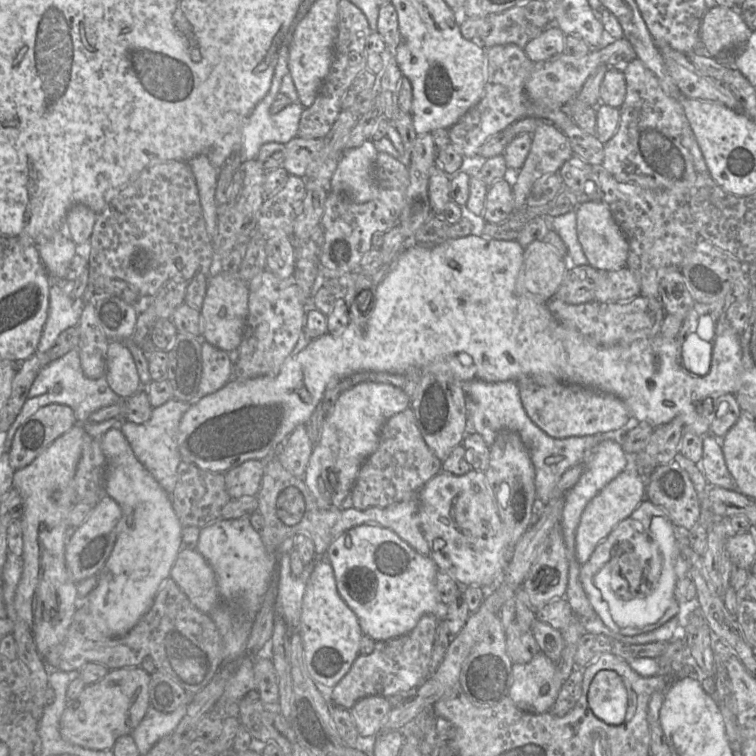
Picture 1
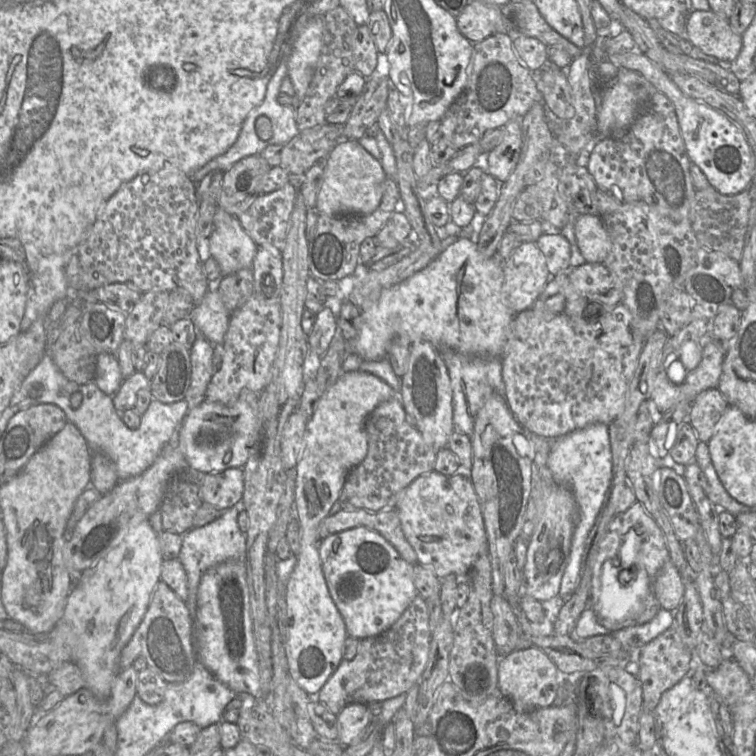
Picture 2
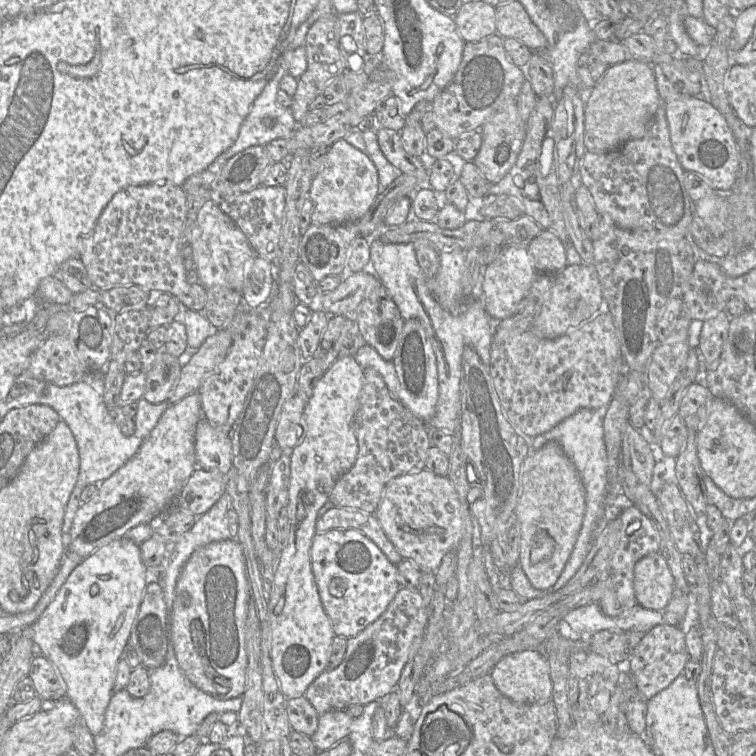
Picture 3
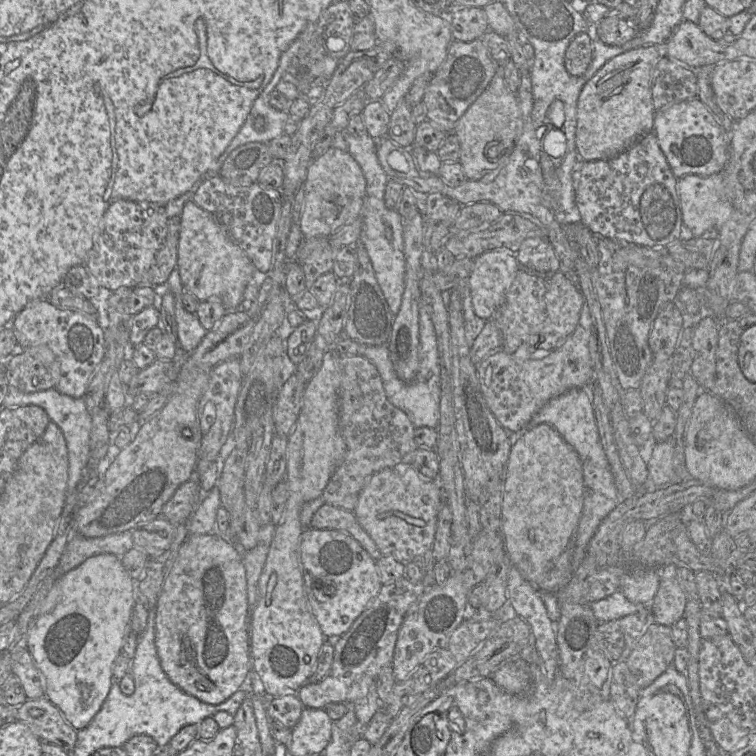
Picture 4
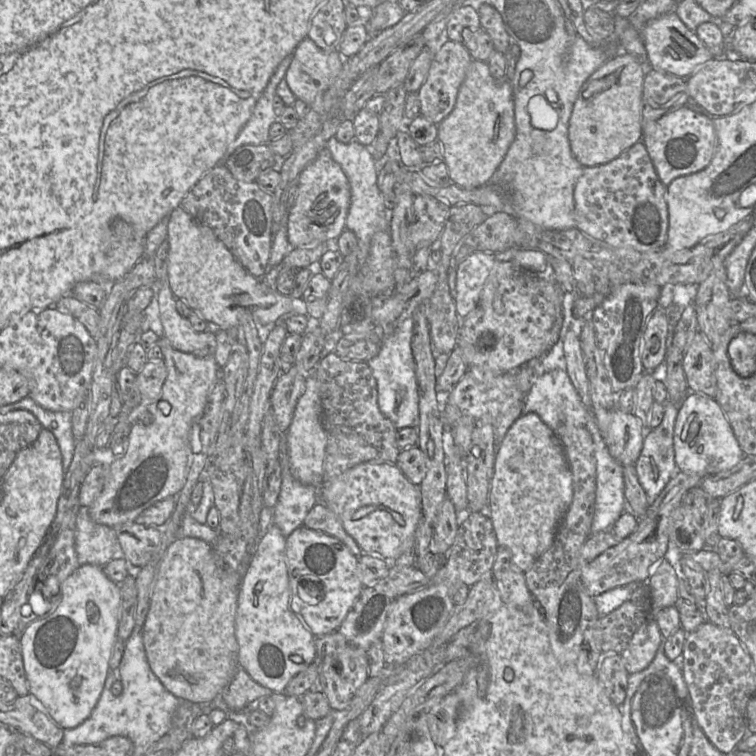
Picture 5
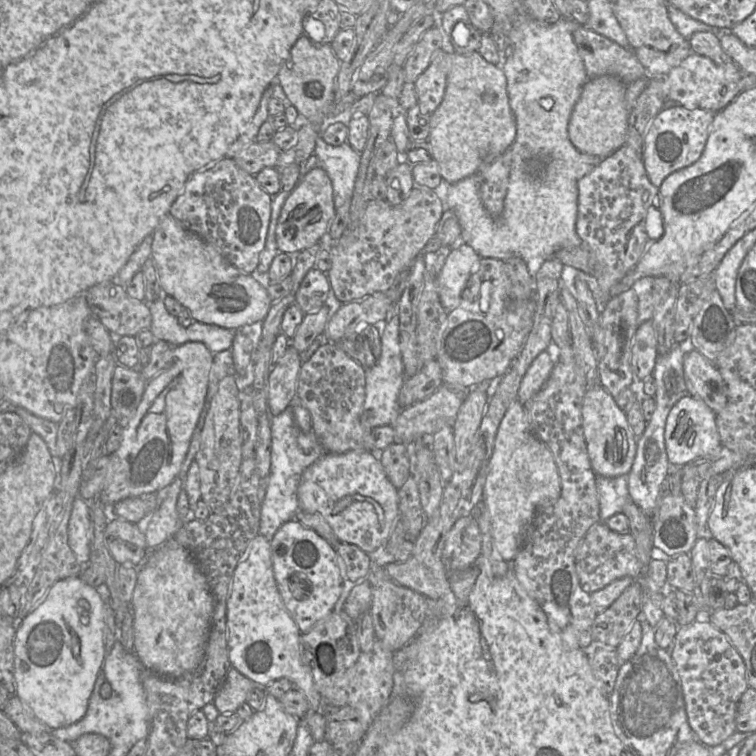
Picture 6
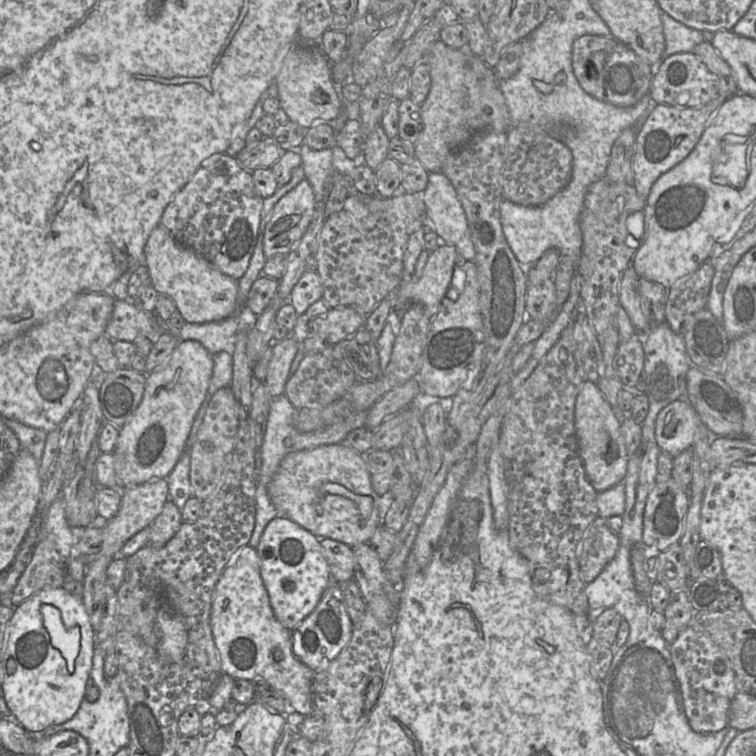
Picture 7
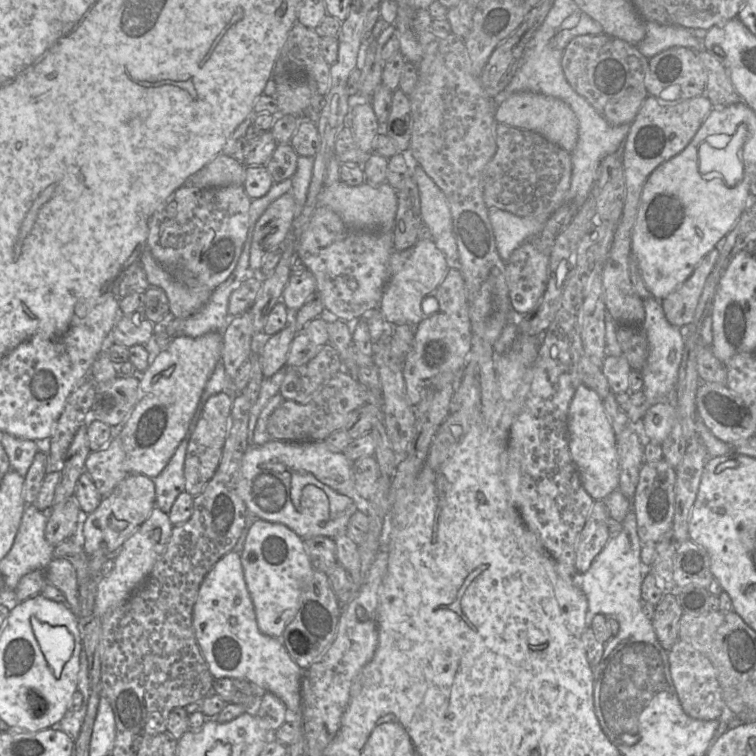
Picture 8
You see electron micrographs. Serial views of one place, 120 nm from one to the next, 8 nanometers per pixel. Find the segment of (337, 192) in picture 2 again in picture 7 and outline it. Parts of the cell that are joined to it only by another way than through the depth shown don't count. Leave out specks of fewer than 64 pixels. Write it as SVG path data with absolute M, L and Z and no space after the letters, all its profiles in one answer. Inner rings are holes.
M307 179L302 180L275 204L263 235L263 251L266 258L275 254L287 255L296 246L312 220L316 204L312 186Z

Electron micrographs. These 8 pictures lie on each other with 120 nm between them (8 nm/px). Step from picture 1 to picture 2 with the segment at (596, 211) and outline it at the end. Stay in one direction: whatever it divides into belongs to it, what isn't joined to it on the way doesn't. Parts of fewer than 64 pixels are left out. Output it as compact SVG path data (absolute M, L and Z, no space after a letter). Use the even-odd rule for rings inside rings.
M598 214L577 216L575 236L586 262L598 264L604 262L611 249L611 240Z

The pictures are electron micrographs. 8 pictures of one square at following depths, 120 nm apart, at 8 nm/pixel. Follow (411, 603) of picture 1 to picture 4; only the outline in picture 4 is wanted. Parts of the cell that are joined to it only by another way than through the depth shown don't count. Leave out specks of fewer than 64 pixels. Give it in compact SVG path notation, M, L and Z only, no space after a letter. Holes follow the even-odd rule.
M306 528L300 537L306 597L323 634L341 637L382 587L376 560L350 535Z

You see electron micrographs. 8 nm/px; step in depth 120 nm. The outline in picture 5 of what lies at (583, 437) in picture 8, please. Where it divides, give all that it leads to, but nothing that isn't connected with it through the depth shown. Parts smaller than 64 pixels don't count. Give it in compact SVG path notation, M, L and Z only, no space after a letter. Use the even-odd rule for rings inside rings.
M618 407L609 411L593 410L593 416L610 455L622 466L634 465L646 434L640 419Z

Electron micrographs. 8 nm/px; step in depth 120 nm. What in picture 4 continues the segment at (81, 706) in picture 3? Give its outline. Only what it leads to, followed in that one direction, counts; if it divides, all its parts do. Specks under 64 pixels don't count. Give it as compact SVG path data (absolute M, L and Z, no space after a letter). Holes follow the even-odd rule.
M109 553L88 558L77 568L63 575L41 600L42 617L28 638L28 651L45 679L45 697L76 729L85 728L100 710L113 681L113 665L121 653L127 626L137 601L137 585L124 568L121 558Z

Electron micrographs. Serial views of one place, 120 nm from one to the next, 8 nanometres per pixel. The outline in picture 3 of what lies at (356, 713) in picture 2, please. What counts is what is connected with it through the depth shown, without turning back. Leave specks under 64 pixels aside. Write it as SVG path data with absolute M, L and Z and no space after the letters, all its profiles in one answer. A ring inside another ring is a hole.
M343 709L331 710L319 715L318 728L310 737L317 750L332 748L347 740L353 718Z

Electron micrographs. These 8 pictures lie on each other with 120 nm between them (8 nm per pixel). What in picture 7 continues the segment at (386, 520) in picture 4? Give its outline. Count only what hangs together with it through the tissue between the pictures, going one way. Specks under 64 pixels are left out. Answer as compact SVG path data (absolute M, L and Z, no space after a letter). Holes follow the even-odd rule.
M345 444L323 445L288 454L269 483L267 492L278 517L292 520L319 539L329 538L351 548L367 543L379 526L385 527L384 518L391 505L389 497L380 497L374 492L364 454Z

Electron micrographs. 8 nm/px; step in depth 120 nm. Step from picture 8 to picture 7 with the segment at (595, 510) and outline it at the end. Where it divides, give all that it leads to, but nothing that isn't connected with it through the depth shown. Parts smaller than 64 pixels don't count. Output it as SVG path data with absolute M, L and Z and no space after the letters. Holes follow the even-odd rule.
M597 517L585 531L577 548L580 574L585 584L592 582L602 572L606 565L615 557L619 546L619 534L610 529L605 518Z

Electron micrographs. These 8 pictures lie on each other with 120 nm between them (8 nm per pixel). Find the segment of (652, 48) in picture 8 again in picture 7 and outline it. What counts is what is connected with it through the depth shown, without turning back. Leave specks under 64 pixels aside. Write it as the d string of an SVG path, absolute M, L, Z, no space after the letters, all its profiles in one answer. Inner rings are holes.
M662 10L660 18L665 37L664 56L679 52L693 52L696 45L704 40L710 41L714 35L714 32L711 31L702 31L689 27Z

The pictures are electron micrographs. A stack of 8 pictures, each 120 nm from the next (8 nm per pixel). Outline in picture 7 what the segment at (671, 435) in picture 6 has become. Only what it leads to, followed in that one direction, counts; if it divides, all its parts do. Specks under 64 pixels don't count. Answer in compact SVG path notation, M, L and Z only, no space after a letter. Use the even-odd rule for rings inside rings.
M686 398L676 400L662 409L655 425L655 437L661 453L675 457L691 449L700 423L696 410Z

